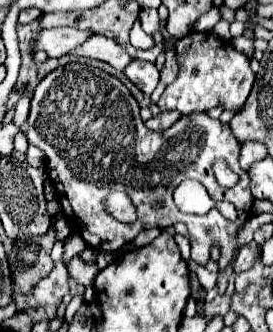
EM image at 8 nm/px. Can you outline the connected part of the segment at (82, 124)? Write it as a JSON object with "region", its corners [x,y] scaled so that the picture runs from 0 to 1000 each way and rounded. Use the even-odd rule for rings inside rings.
{"region":[[[253,187],[238,205],[179,217],[136,253],[99,361],[99,422],[165,458],[172,524],[201,560],[231,645],[271,669],[330,747],[421,759],[531,687],[612,687],[641,669],[678,669],[700,699],[700,783],[751,801],[773,741],[802,735],[810,777],[795,795],[802,819],[824,819],[868,759],[875,693],[905,669],[927,620],[912,530],[875,500],[875,428],[853,416],[832,373],[810,373],[744,337],[670,349],[634,386],[641,398],[553,398],[509,349],[502,301],[443,241],[370,205]],[[788,482],[824,482],[839,506],[883,530],[853,572],[795,554],[780,524]],[[678,536],[729,542],[788,608],[853,608],[875,663],[832,669],[795,627],[766,633],[751,651],[663,639],[634,614],[626,584]],[[421,572],[480,590],[502,633],[502,663],[487,675],[443,675],[385,633],[385,596]]]}

